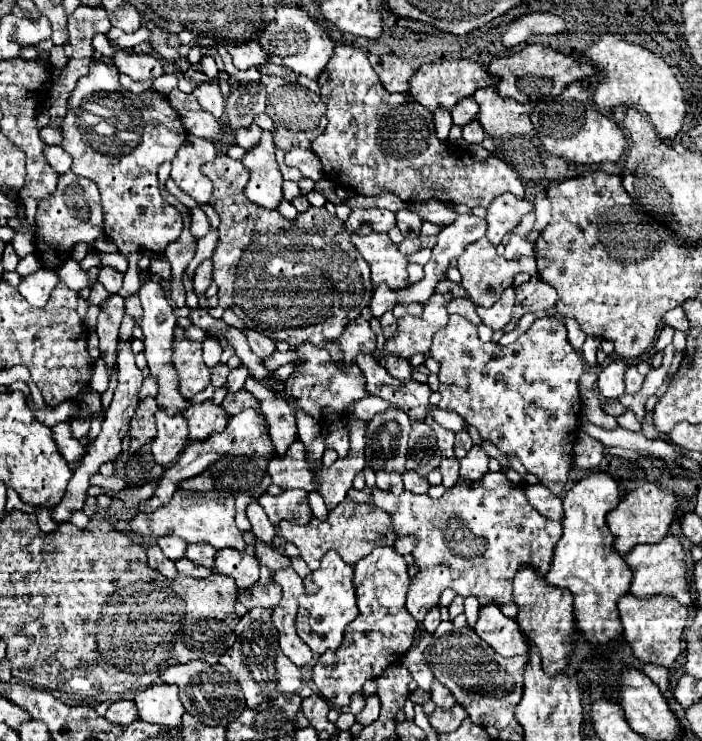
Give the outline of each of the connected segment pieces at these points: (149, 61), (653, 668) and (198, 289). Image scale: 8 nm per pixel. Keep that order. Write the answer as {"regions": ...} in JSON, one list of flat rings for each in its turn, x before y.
{"regions":[[[115,51,113,61,117,65,117,69,125,75,129,75,133,81,149,81,149,79,157,79,159,75,163,75,163,63,153,57,153,55,145,55,145,53,123,53,123,51]],[[649,663,649,665,643,667,643,673,661,689,661,693,667,691,667,685,669,685,669,673,667,673,667,669]],[[207,259,207,261,203,261,203,263,197,267,197,271,195,271,195,277,193,277,195,295,201,297,211,283,213,283,213,261]]]}

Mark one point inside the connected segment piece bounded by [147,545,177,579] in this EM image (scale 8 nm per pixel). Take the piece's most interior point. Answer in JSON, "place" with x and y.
{"place":[157,560]}

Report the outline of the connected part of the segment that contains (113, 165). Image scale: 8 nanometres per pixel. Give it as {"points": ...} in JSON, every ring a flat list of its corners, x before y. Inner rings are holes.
{"points":[[93,61,91,69,85,77,79,79,77,87,73,89,69,103,67,103,67,117,63,119,63,143,61,147,73,157,73,165,71,171,75,175,87,177,91,181,97,183,99,193,101,193,101,203,103,203,103,213,105,213,105,235,109,241,113,241,119,251,123,255,129,255,127,259,137,265,137,259,131,259,135,255,139,255,141,251,155,251,155,253,163,253,165,247,171,241,177,241,181,231,183,231,183,219,181,213,171,207,161,191,159,191,159,183,157,183,157,169,159,165,163,165,169,159,175,159,175,153,179,149,179,145,183,145,187,137,187,131,181,125,179,113,175,109,171,109,169,101,165,99,165,95,159,95,155,91,143,91,139,95,129,93,127,89,123,89,119,85,119,73,113,65,107,65,103,61],[89,107,107,107,117,111,115,117,119,119,101,119,111,123,111,127,115,129,111,135,105,133,95,133,95,125,91,127,89,117,91,111]]}

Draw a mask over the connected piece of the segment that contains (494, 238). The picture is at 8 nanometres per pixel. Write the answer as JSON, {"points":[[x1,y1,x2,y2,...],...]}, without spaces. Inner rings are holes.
{"points":[[503,193,487,209,487,217,485,217,487,223,489,223,487,239,491,243,499,245,503,235,507,231,511,231,513,227,517,227,521,217,529,211,533,211,533,201,531,199,527,199,527,197,519,199,513,193]]}

